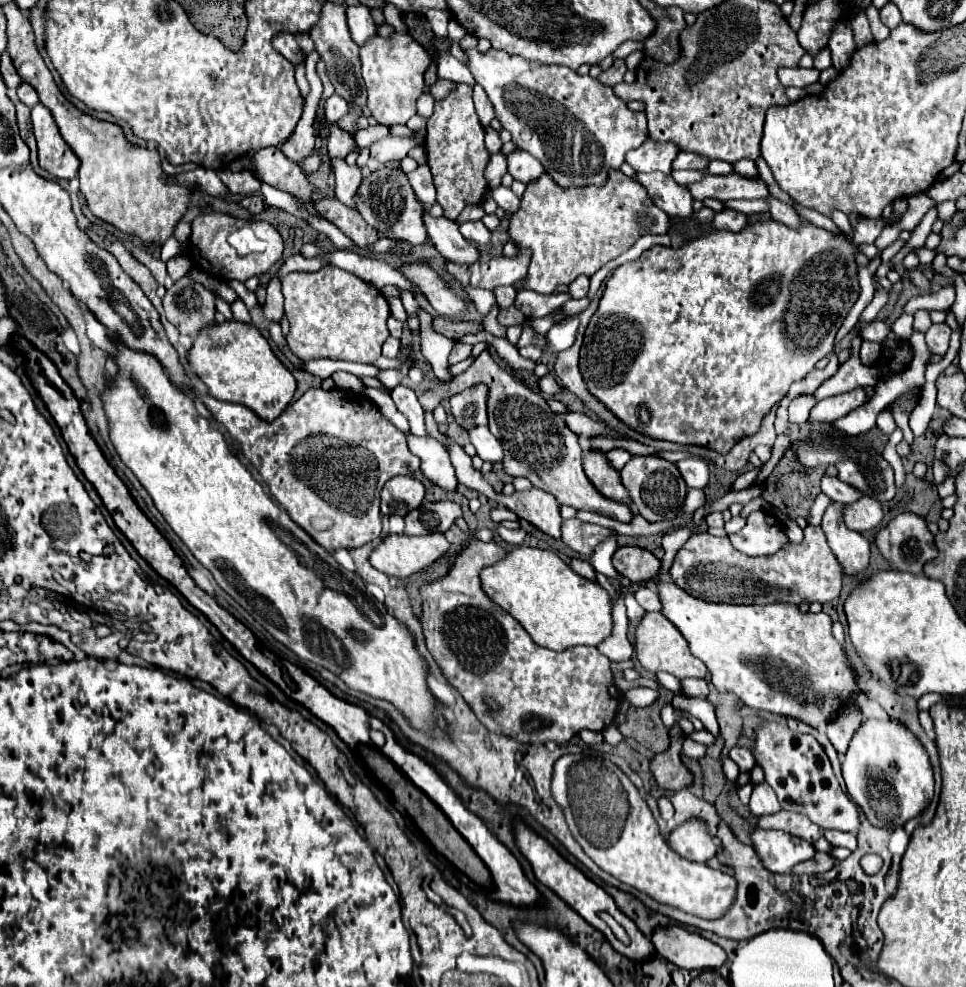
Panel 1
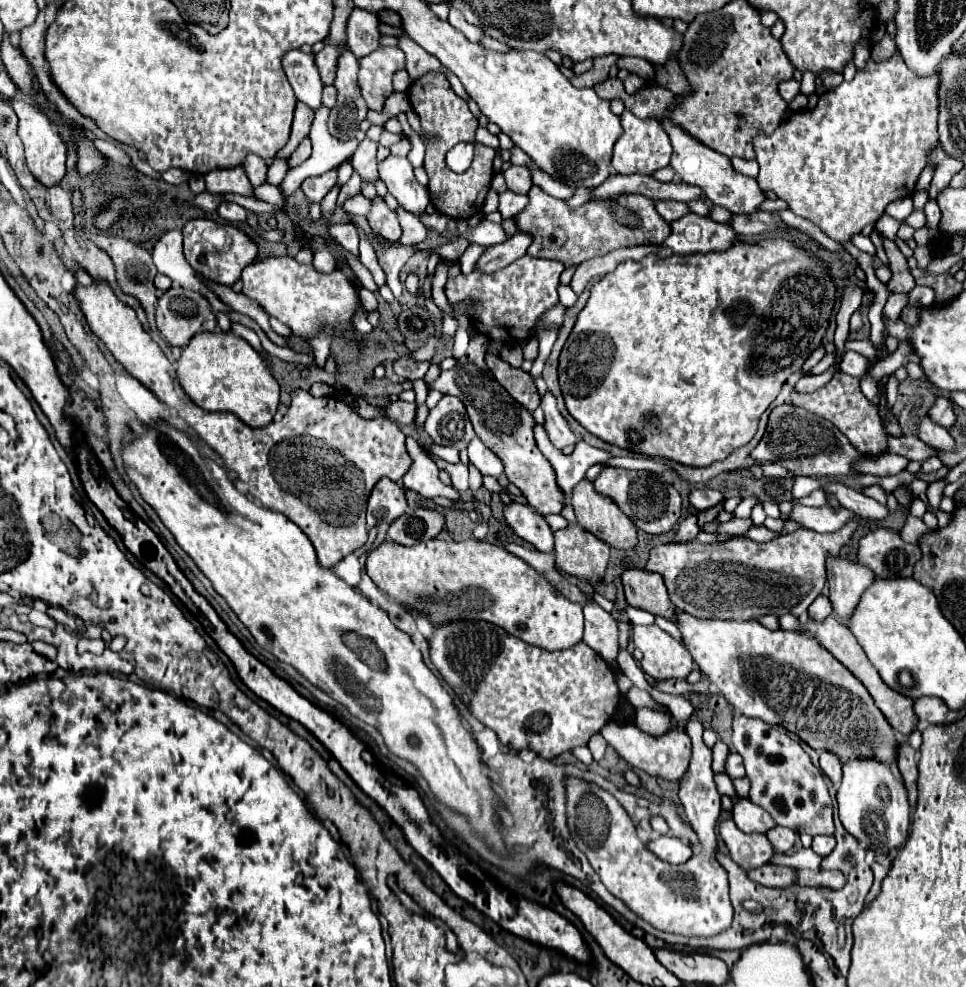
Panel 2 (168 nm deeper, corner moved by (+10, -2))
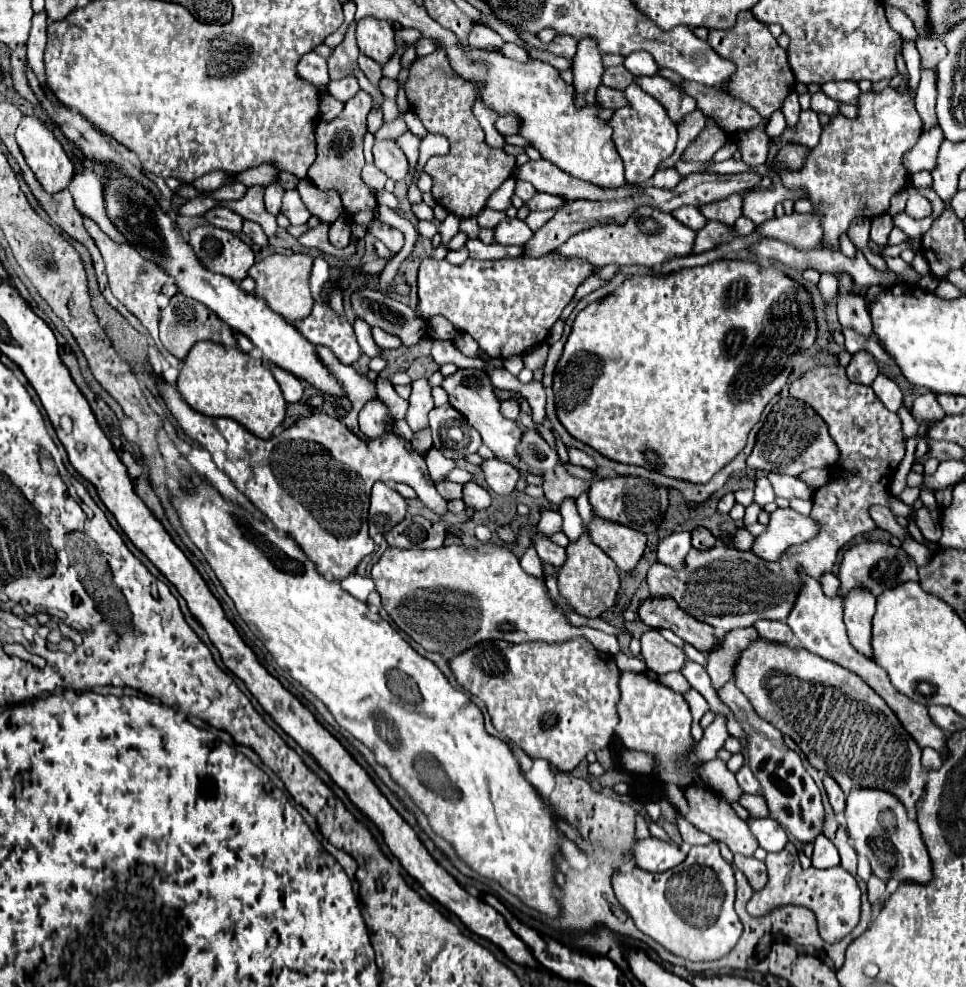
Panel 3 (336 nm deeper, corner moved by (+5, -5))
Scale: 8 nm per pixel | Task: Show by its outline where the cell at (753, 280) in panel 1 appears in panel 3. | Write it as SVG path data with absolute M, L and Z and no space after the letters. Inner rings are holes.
M715 260L705 266L683 268L669 276L651 276L651 274L631 276L615 290L615 294L589 304L573 320L571 334L565 342L561 360L557 362L553 376L557 418L573 438L591 446L593 450L597 450L609 460L643 466L647 470L655 470L663 476L685 480L685 482L705 484L713 478L713 474L717 474L743 450L751 428L761 418L761 412L765 410L769 400L785 386L793 370L793 356L809 350L815 342L815 334L817 334L817 324L807 290L797 282L793 282L791 278L787 278L773 264L767 264L765 270L765 266L749 260Z

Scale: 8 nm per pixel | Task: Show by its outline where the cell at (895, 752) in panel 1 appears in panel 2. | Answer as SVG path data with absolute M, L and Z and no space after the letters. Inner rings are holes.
M846 759L842 767L842 781L838 787L838 813L840 821L850 835L854 835L864 847L890 851L906 843L910 827L910 801L904 779L892 765L878 763L878 759Z

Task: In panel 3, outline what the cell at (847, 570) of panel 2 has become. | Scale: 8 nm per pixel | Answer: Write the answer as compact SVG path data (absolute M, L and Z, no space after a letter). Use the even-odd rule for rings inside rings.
M851 590L843 598L845 626L855 650L873 660L871 648L871 620L875 614L875 596L869 590Z

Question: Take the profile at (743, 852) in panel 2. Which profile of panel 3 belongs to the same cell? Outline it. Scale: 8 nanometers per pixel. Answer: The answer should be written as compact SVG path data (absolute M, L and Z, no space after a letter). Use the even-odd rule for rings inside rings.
M637 672L621 674L619 692L619 724L615 728L615 734L619 736L623 748L633 752L645 752L653 758L655 776L661 780L667 800L687 822L691 822L701 832L711 834L715 840L727 844L733 854L753 856L759 844L749 832L749 826L735 814L731 804L723 800L721 794L717 794L701 780L699 768L695 764L687 764L689 752L695 748L697 742L691 736L691 710L683 694L673 692L665 684L649 680L645 674Z

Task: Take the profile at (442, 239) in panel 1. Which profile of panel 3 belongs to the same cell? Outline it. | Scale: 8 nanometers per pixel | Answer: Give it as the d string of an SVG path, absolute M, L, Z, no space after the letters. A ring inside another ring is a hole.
M375 140L373 144L375 166L387 170L387 176L393 180L405 180L407 176L407 158L395 140Z

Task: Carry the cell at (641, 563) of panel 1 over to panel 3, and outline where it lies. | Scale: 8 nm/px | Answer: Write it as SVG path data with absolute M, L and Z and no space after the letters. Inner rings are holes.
M649 598L639 608L639 618L643 624L651 628L667 628L673 630L677 636L681 636L687 644L695 646L701 652L711 652L719 646L719 640L715 638L715 628L699 622L691 614L683 612L673 598Z

